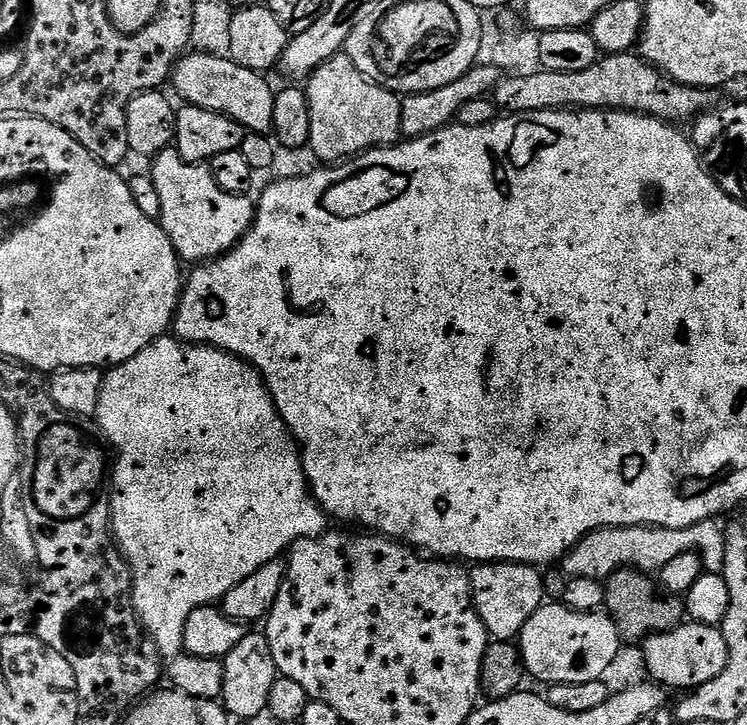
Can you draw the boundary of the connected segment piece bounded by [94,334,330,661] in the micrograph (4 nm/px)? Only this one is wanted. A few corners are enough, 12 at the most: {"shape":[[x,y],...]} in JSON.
{"shape":[[104,372],[111,529],[165,661],[329,517],[260,373]]}

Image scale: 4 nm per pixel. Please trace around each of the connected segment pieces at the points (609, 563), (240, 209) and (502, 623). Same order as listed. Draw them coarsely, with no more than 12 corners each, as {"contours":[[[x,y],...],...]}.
{"contours":[[[719,519],[685,528],[622,526],[586,534],[565,577],[607,581],[621,568],[659,573],[686,552],[723,573]],[[175,147],[150,175],[181,261],[224,256],[256,219],[247,195]],[[476,564],[472,607],[496,642],[545,603],[541,569]]]}

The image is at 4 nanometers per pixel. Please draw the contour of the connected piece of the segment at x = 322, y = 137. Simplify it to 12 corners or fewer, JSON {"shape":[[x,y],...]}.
{"shape":[[347,54],[307,77],[310,152],[339,165],[401,139],[401,97]]}

